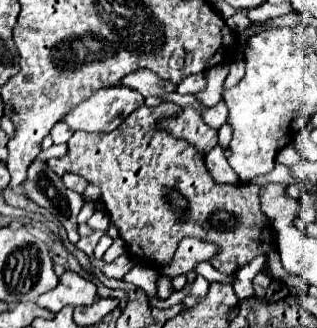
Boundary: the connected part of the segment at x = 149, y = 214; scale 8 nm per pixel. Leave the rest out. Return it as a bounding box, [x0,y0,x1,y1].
[48,101,290,281]

